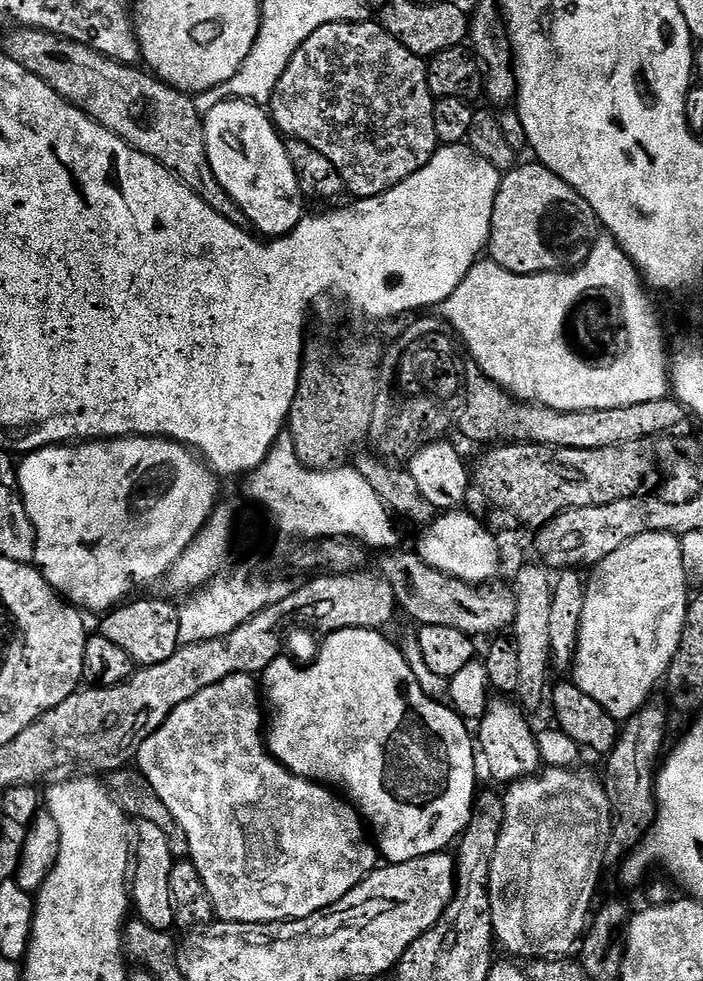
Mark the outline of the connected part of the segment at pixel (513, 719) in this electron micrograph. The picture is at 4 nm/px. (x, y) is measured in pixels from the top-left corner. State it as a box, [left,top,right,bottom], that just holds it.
[478,698,542,786]

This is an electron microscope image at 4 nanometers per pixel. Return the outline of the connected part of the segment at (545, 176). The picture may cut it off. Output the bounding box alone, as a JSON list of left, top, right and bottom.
[487,162,598,274]

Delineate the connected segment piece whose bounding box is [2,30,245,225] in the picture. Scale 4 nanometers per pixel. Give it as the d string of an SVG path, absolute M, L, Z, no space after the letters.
M16 31L20 32L10 33L2 44L3 51L7 52L10 58L14 58L14 62L26 66L30 74L45 80L66 103L72 104L80 112L85 112L93 122L110 130L119 140L126 142L134 150L146 154L166 170L170 170L172 175L177 176L186 187L194 190L194 194L198 194L198 198L202 198L202 202L206 202L210 210L222 214L222 218L235 224L245 223L244 211L230 198L230 194L226 194L226 190L222 190L222 184L218 182L218 178L214 178L214 170L210 166L206 150L204 116L196 109L195 99L189 93L180 92L177 88L165 84L163 80L157 80L147 70L128 64L119 64L108 56L98 54L93 48L75 44L73 40L66 40L63 36L55 36L53 32Z

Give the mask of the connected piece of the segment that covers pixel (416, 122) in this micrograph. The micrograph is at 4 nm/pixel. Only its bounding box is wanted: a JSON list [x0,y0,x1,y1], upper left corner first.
[270,22,438,197]

